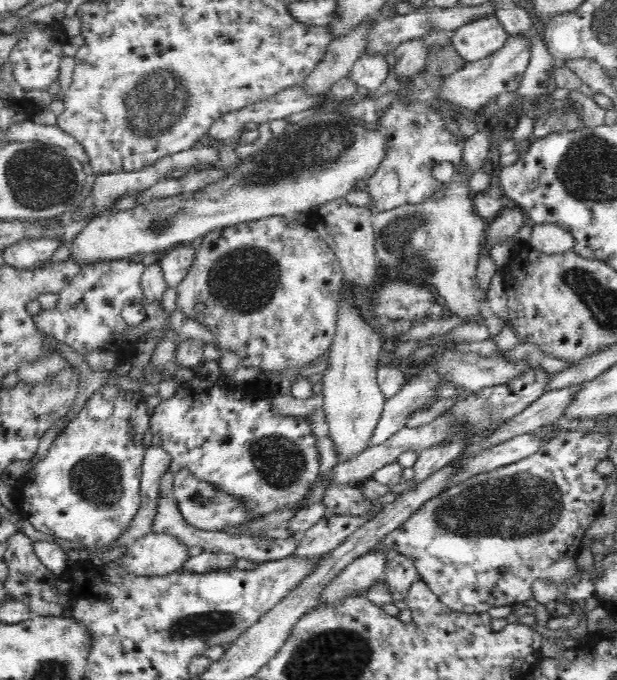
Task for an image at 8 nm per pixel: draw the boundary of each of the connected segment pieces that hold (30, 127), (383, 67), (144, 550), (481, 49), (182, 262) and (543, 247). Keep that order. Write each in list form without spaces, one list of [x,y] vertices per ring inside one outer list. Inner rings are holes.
[[[24,120],[14,124],[8,130],[8,139],[12,141],[34,141],[51,145],[58,145],[63,148],[68,156],[79,160],[82,164],[90,163],[90,155],[78,140],[64,132],[58,125],[42,125],[32,120]]]
[[[362,54],[352,65],[347,77],[356,83],[358,88],[367,88],[372,92],[378,90],[388,76],[386,58],[373,54]]]
[[[150,532],[126,548],[123,568],[139,576],[176,573],[189,560],[188,547],[178,535]]]
[[[497,16],[462,26],[453,32],[452,44],[467,62],[482,60],[500,50],[509,36]]]
[[[180,244],[172,247],[168,254],[158,262],[164,271],[168,286],[177,288],[178,283],[186,276],[190,267],[194,264],[195,248],[192,244]]]
[[[534,224],[528,243],[544,254],[562,254],[574,251],[574,236],[565,229],[553,224]]]

